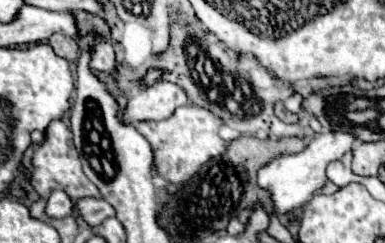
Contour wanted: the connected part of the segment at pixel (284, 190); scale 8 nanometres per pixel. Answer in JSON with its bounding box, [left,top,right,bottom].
[258,131,358,215]

